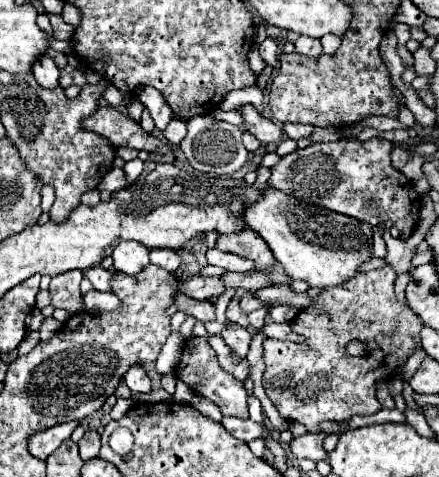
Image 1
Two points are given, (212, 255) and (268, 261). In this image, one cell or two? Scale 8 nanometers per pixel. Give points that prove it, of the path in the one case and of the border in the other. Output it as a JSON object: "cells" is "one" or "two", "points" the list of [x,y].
{"cells":"two","points":[[216,247],[218,248],[218,250],[222,250],[222,252],[237,254],[238,256],[245,258],[246,260],[252,261],[254,269]]}

